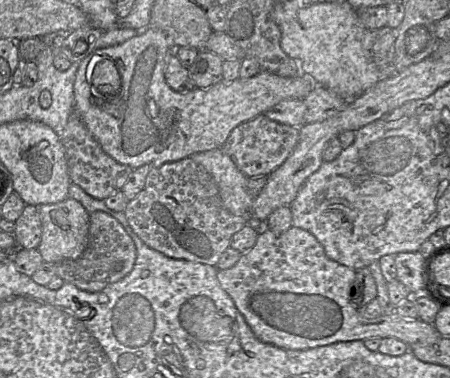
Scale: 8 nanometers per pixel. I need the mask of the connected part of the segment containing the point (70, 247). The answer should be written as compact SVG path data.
M70 197L58 203L35 206L40 213L42 222L42 238L37 249L44 261L60 263L81 256L88 245L90 227L90 214L84 206Z

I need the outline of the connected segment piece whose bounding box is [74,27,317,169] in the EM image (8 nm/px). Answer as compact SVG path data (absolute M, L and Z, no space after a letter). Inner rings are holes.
M147 27L127 41L94 51L80 61L74 81L74 112L84 122L88 131L102 149L121 164L136 169L144 164L159 166L190 157L191 155L220 148L231 131L238 125L264 114L277 103L287 99L304 99L316 86L308 74L299 77L281 77L261 70L257 75L233 81L221 81L209 88L194 88L186 92L174 91L166 82L164 67L166 56L172 51L172 45L164 32ZM110 58L119 70L122 82L122 97L116 101L107 100L92 82L96 65Z

